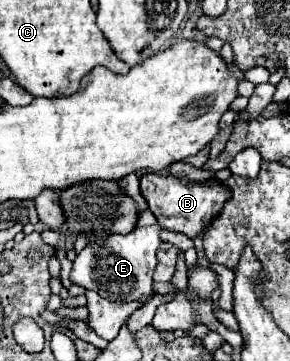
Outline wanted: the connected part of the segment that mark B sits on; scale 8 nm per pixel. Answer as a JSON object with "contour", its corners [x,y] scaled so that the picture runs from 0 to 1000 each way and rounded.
{"contour":[[[493,482],[486,488],[486,537],[514,565],[514,582],[534,593],[541,615],[569,637],[631,643],[652,659],[686,654],[707,632],[755,598],[769,565],[790,554],[790,526],[755,499],[721,504],[631,504],[603,488],[555,488],[555,482]]]}

